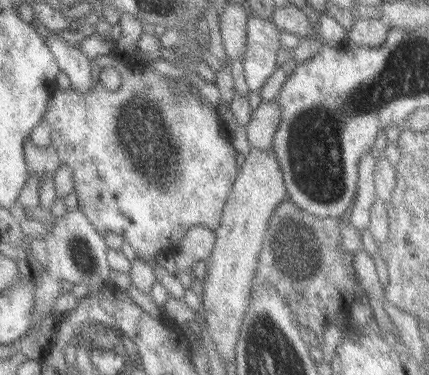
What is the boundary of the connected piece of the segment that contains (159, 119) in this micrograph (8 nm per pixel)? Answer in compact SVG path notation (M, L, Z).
M116 49L108 55L100 55L90 59L92 79L95 80L100 70L104 68L113 68L120 76L120 84L117 90L107 90L98 80L95 86L91 87L86 92L75 92L67 88L67 90L59 91L58 88L50 94L50 99L47 100L47 106L43 113L41 123L49 128L49 144L45 147L34 145L29 136L23 141L23 158L25 159L25 169L27 169L28 177L31 175L37 177L37 187L42 183L45 177L53 176L56 172L56 167L63 164L69 168L71 175L72 190L75 193L78 202L78 209L85 215L89 224L97 231L97 234L105 236L105 232L113 232L117 236L121 236L122 242L127 242L134 251L137 258L143 261L153 259L155 254L169 254L169 250L178 243L178 240L185 234L185 231L191 226L199 225L209 230L217 228L225 199L229 194L234 177L237 174L237 168L234 167L234 155L231 149L231 141L229 133L225 129L221 119L220 112L215 111L209 103L206 103L203 98L198 95L195 87L184 92L178 92L172 88L172 79L166 76L158 76L150 70L144 70L140 66L136 66L130 59L123 60L115 53Z

